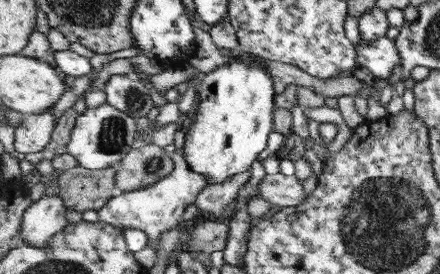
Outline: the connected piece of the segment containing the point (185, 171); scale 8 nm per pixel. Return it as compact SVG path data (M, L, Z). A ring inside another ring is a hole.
M184 146L182 149L174 150L172 157L175 160L175 169L167 177L162 177L162 180L146 188L120 192L112 197L107 202L107 206L97 212L99 221L112 224L112 227L122 232L142 230L149 236L149 241L154 242L154 250L157 251L160 235L174 230L176 226L185 226L184 210L190 204L195 204L198 195L209 185L207 176L196 172L186 160Z

